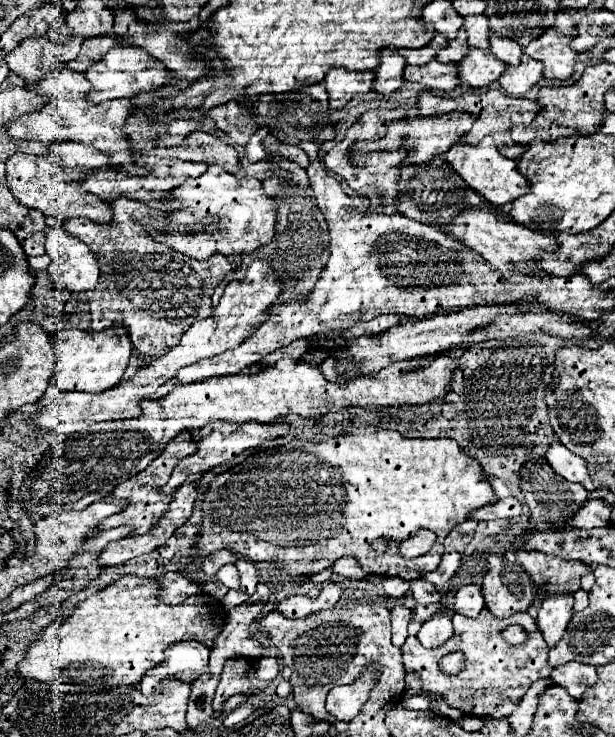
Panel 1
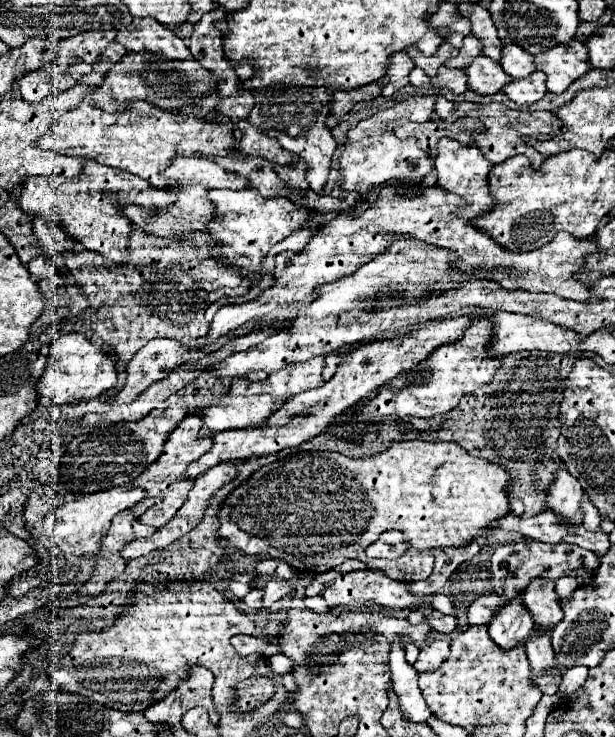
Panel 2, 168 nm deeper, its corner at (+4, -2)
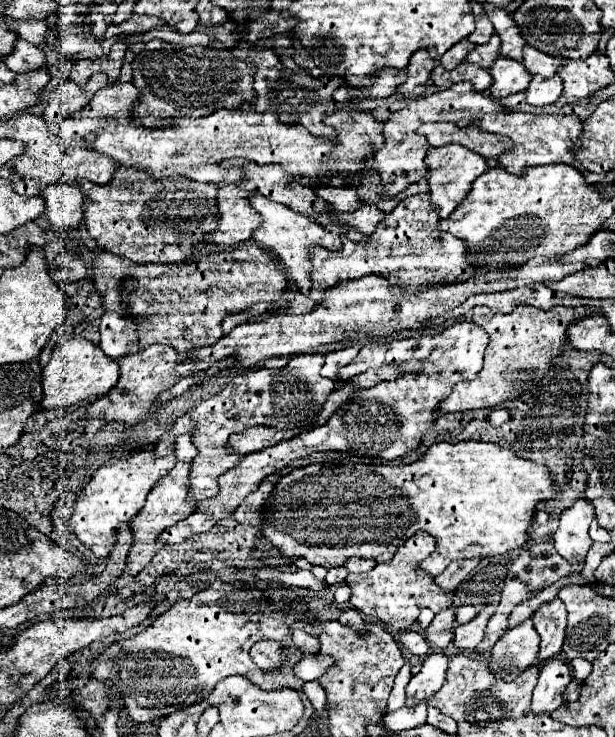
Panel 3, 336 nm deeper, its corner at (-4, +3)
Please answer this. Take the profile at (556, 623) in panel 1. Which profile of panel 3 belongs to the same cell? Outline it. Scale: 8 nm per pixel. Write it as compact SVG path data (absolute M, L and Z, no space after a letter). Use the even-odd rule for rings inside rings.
M558 659L546 661L546 665L540 669L540 677L532 695L530 711L534 715L550 715L552 711L556 711L564 703L562 695L570 679L572 675L570 675L568 665L564 665Z

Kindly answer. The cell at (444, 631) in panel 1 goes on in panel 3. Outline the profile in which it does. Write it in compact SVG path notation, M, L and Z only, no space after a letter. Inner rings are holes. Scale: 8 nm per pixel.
M430 653L424 657L422 671L414 675L406 687L406 707L414 707L422 701L430 701L442 687L448 669L448 657L442 653Z

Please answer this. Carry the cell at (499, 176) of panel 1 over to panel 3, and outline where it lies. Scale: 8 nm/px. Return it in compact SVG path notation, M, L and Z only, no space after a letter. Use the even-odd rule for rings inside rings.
M442 145L442 147L430 147L426 157L424 157L426 169L430 171L428 185L430 185L430 197L432 205L438 209L438 215L442 219L450 217L450 213L462 203L462 199L468 195L470 185L474 183L476 177L480 177L484 171L488 171L488 161L470 149L462 145Z

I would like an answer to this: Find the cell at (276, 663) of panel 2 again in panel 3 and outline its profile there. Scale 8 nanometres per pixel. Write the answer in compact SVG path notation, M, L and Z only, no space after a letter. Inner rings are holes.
M304 655L302 661L294 667L294 673L296 673L296 677L300 677L302 681L316 681L316 679L320 679L334 663L336 663L334 657Z

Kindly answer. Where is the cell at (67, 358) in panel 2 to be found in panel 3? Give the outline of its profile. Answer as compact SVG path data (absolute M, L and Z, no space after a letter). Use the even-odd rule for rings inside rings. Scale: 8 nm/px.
M82 337L68 339L54 349L50 363L42 369L42 389L44 389L42 409L70 407L90 397L102 397L116 385L118 377L120 377L118 363L110 359L98 345L92 345L88 339Z

